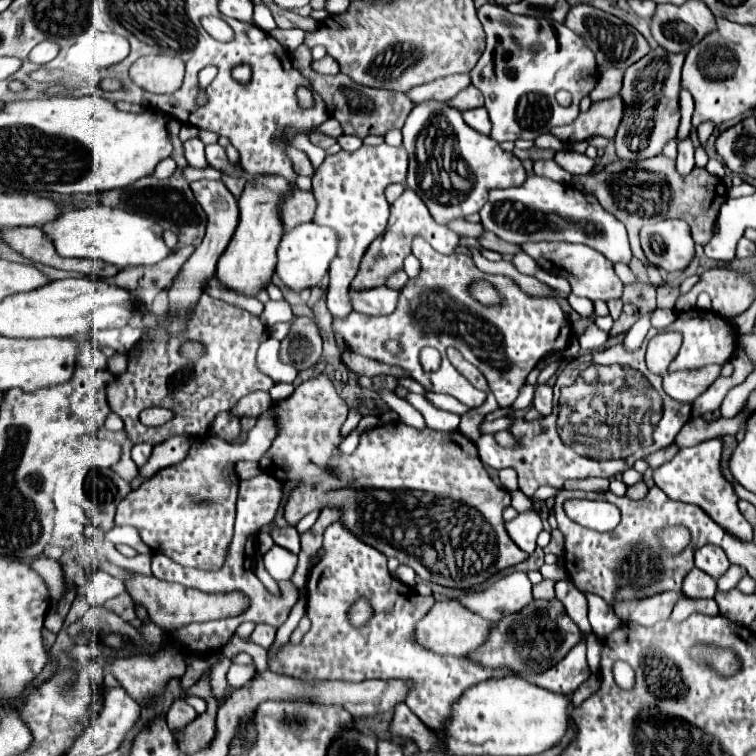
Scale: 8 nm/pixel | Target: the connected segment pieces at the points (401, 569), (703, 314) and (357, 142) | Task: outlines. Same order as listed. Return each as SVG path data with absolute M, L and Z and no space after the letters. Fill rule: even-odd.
M399 565L395 571L391 571L391 575L409 587L415 587L415 571L409 565Z
M703 309L683 311L677 317L677 321L669 327L669 331L679 331L683 335L681 351L671 361L669 371L679 371L685 367L705 367L711 363L725 363L733 353L733 339L731 339L729 321L717 317L713 311L703 311ZM709 317L713 317L713 319L709 319Z
M341 135L341 137L337 139L337 143L339 143L345 151L357 151L357 149L363 145L363 141L361 141L359 137L355 137L355 135Z

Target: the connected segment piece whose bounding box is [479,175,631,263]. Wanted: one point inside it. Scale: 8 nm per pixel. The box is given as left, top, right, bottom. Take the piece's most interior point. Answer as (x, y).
(539, 209)

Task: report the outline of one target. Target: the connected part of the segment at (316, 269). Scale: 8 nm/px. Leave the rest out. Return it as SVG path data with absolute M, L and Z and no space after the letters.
M303 223L291 229L291 233L285 233L279 249L277 249L277 275L283 281L285 287L291 291L301 293L303 289L313 289L321 283L321 279L327 275L329 265L333 257L337 255L337 245L339 245L339 235L335 229L317 225L317 223Z

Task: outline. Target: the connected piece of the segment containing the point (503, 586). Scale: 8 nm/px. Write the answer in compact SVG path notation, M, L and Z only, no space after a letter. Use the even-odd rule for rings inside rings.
M519 571L499 579L485 591L481 591L477 586L456 592L458 595L455 599L459 603L467 605L471 611L479 613L481 617L487 617L493 623L501 621L511 613L519 613L533 601L531 581L525 573Z

